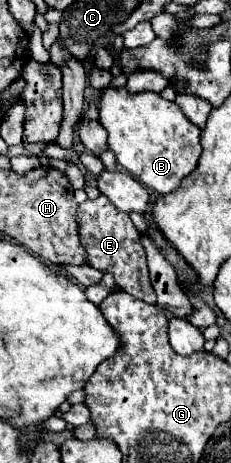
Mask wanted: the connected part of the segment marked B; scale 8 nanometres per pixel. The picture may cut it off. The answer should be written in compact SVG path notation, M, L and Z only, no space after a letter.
M107 87L103 97L101 97L101 109L99 109L99 123L107 129L109 133L109 149L113 149L117 163L127 169L139 183L143 183L147 189L153 189L161 195L171 193L179 187L181 179L187 177L199 159L201 145L199 145L199 129L185 119L181 107L177 103L165 101L161 95L145 91L131 95L127 89L111 89Z

